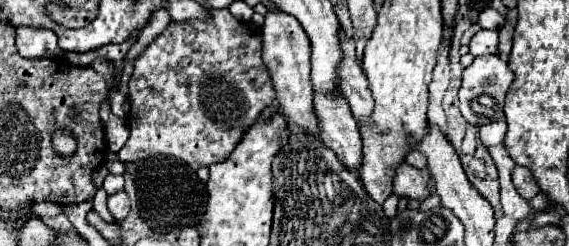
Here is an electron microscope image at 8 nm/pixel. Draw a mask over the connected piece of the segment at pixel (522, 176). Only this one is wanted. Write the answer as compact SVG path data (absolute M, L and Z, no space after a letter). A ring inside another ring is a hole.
M516 165L516 167L514 167L514 173L512 173L512 181L514 181L518 193L520 193L524 199L528 199L528 201L530 201L530 199L540 191L538 181L534 179L532 171L526 169L526 167Z

